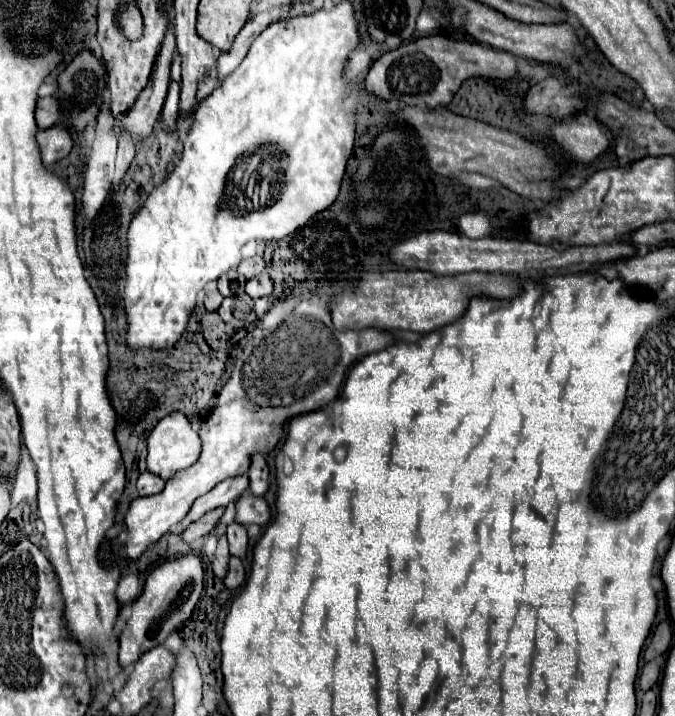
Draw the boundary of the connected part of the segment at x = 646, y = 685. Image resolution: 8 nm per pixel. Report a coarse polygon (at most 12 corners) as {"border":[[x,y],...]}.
{"border":[[647,662],[639,674],[639,690],[647,692],[659,680],[659,666]]}

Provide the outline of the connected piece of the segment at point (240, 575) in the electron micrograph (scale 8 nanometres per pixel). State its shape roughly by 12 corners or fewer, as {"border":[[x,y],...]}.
{"border":[[231,556],[229,572],[223,584],[239,590],[245,582],[245,568]]}

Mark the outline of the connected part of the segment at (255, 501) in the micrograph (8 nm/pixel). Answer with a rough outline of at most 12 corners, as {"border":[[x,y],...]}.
{"border":[[241,496],[235,522],[267,526],[271,508],[265,498]]}

